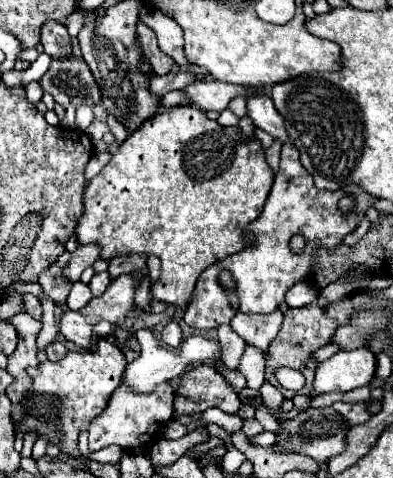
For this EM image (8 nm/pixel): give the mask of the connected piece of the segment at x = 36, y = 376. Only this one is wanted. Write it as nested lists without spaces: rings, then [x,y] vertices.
[[[104,338],[90,350],[68,352],[60,362],[46,360],[40,366],[30,368],[28,374],[34,384],[20,408],[20,422],[16,422],[16,430],[36,430],[40,436],[46,436],[48,442],[56,442],[62,452],[80,458],[78,432],[86,430],[92,418],[104,410],[108,398],[118,388],[124,368],[126,358],[122,350]]]

